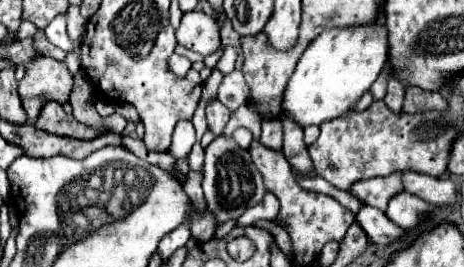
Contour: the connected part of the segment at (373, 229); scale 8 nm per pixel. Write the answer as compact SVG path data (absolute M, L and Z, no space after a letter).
M368 205L360 209L360 213L356 215L356 221L362 225L366 235L378 245L390 245L390 243L402 239L406 233L402 227L398 227L394 221L390 221L386 217L386 213L382 213L380 209L368 207Z

